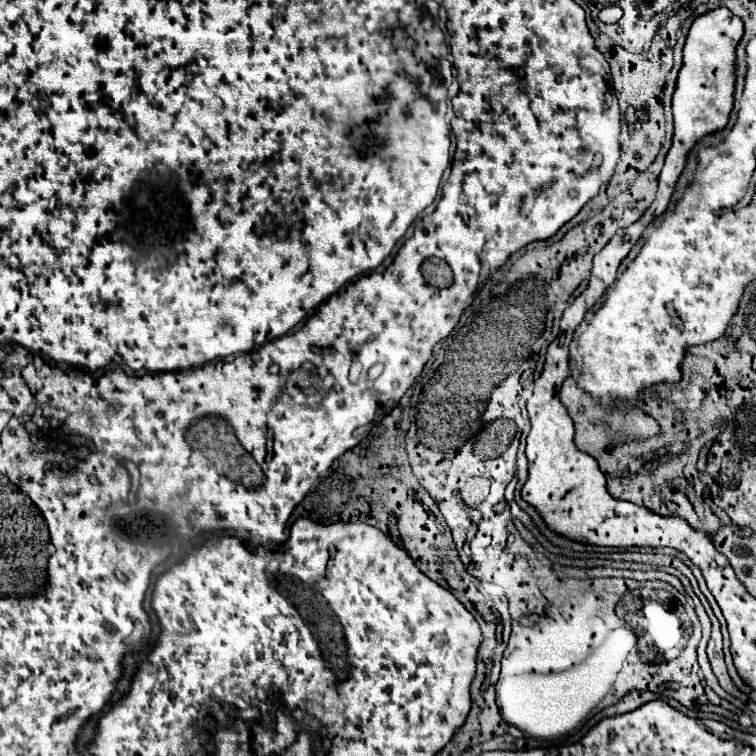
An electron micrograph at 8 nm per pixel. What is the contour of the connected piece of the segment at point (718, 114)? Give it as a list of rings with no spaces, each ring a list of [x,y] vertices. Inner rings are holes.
[[[717,8],[709,14],[699,16],[687,36],[685,48],[683,48],[683,68],[677,78],[677,88],[673,94],[673,118],[675,118],[675,134],[673,134],[673,146],[665,158],[663,172],[659,176],[659,190],[655,202],[649,206],[649,210],[639,218],[635,224],[625,228],[625,234],[629,234],[629,240],[619,240],[619,234],[611,244],[619,244],[623,248],[623,256],[629,254],[629,250],[635,246],[643,230],[657,218],[661,216],[673,196],[675,184],[687,164],[687,156],[691,148],[705,136],[721,132],[727,122],[729,114],[733,110],[733,92],[735,92],[735,60],[737,60],[737,44],[743,38],[743,22],[731,14],[727,8]]]

